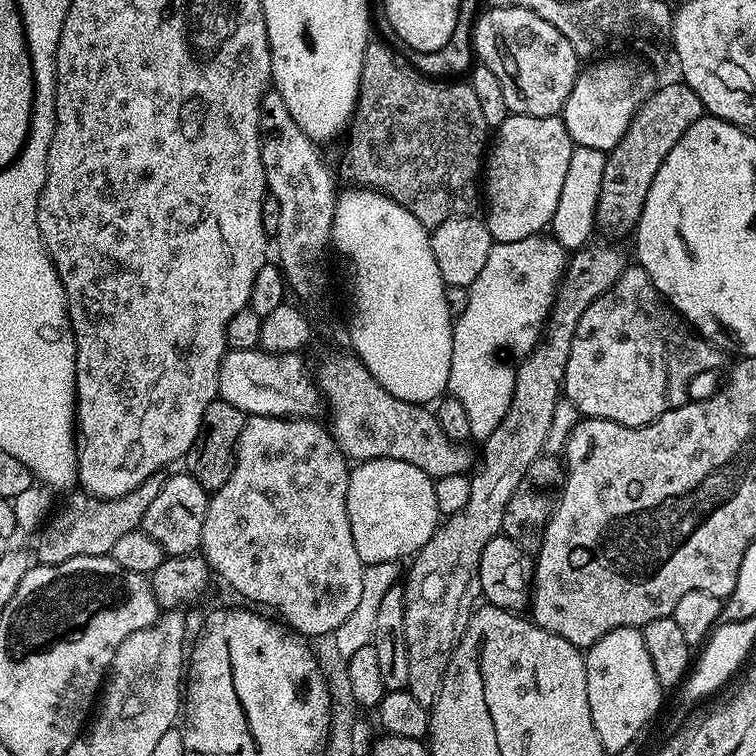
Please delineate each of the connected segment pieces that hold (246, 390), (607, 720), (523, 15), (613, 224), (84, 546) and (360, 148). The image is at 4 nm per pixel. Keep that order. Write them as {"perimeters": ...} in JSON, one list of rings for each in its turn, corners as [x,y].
{"perimeters":[[[[263,348],[229,350],[224,353],[218,370],[219,399],[230,402],[248,416],[290,416],[316,418],[322,412],[320,388],[313,369],[300,352],[266,352]]],[[[639,628],[610,630],[584,657],[586,666],[586,694],[590,698],[590,718],[605,753],[624,752],[640,736],[660,708],[662,689],[658,674],[650,663],[644,633]]],[[[489,7],[489,12],[477,15],[472,30],[472,43],[479,63],[485,64],[498,78],[502,86],[502,98],[506,98],[509,113],[518,116],[555,116],[563,113],[564,103],[578,75],[578,57],[574,46],[546,18],[538,18],[525,8]]],[[[683,82],[677,84],[664,84],[657,87],[646,99],[640,103],[640,109],[634,114],[626,134],[614,146],[611,152],[606,155],[606,170],[602,176],[602,194],[600,195],[600,205],[596,207],[596,228],[604,231],[608,238],[620,238],[623,232],[631,233],[636,225],[640,223],[640,215],[646,202],[646,194],[650,194],[650,182],[654,182],[654,174],[658,174],[658,166],[666,162],[666,154],[674,150],[674,145],[682,134],[699,116],[705,115],[702,106],[702,98],[690,90],[690,86]]],[[[76,490],[64,505],[60,504],[55,509],[46,527],[39,533],[35,559],[42,564],[57,564],[79,556],[107,556],[118,538],[143,525],[146,510],[150,510],[150,502],[154,502],[152,496],[122,494],[103,500],[83,490]]],[[[376,38],[369,39],[362,58],[360,96],[346,129],[347,136],[344,160],[348,164],[342,165],[340,172],[348,179],[349,185],[374,188],[383,196],[389,196],[398,202],[398,206],[406,206],[406,210],[410,210],[410,214],[414,214],[414,218],[429,230],[446,222],[446,218],[473,215],[476,184],[478,188],[482,180],[490,129],[486,118],[482,118],[471,83],[445,82],[424,76],[394,49],[379,44]]]]}

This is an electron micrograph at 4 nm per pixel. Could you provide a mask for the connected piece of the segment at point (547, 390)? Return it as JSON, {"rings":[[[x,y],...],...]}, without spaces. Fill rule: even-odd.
{"rings":[[[589,242],[583,248],[577,248],[567,257],[564,266],[564,275],[560,277],[560,284],[556,287],[556,300],[552,309],[548,312],[548,321],[544,324],[544,330],[540,334],[540,340],[532,351],[521,359],[516,367],[514,394],[511,396],[511,404],[507,408],[506,416],[498,424],[494,431],[487,433],[482,456],[478,458],[475,470],[469,477],[470,499],[458,514],[447,517],[439,525],[429,541],[411,557],[412,565],[406,568],[406,575],[402,580],[404,590],[404,609],[406,610],[406,650],[410,658],[410,678],[406,691],[414,694],[422,706],[431,709],[436,703],[442,678],[448,669],[448,657],[452,649],[462,638],[470,618],[474,615],[480,595],[480,563],[482,562],[482,550],[486,550],[486,542],[490,538],[501,535],[504,527],[504,515],[506,514],[507,502],[502,502],[500,508],[494,508],[492,496],[513,497],[514,490],[523,480],[528,468],[539,457],[545,448],[544,443],[548,440],[548,431],[556,420],[556,403],[562,400],[562,385],[564,383],[564,367],[570,358],[570,346],[576,333],[578,322],[582,314],[602,294],[606,294],[618,282],[623,274],[626,261],[624,252],[619,248],[619,243],[604,242],[608,244],[596,244]]]}

